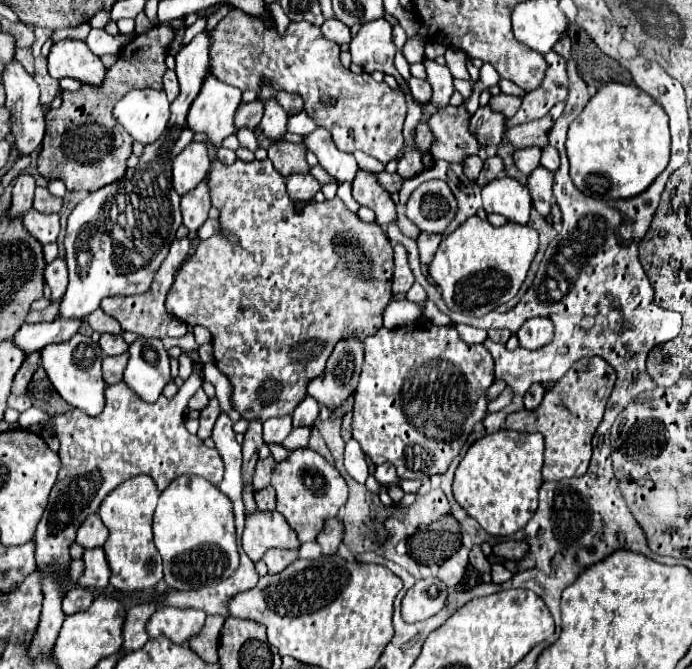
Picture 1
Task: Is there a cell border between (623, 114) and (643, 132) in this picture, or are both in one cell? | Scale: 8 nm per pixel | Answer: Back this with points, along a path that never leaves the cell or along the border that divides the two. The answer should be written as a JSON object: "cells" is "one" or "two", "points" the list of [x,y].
{"cells":"one","points":[[637,122]]}

